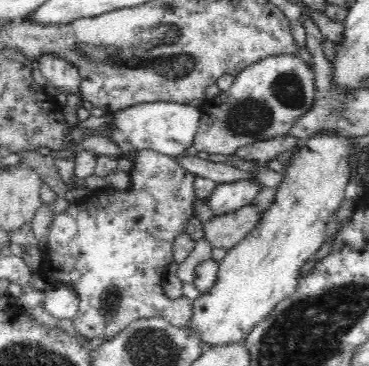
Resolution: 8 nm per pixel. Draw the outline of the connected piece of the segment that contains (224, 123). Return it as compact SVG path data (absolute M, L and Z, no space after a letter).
M297 54L270 56L254 65L249 65L235 76L230 90L220 93L215 99L200 107L200 125L193 139L197 151L232 155L238 148L250 145L255 140L267 140L289 133L294 121L314 106L317 93L315 73L310 64Z

